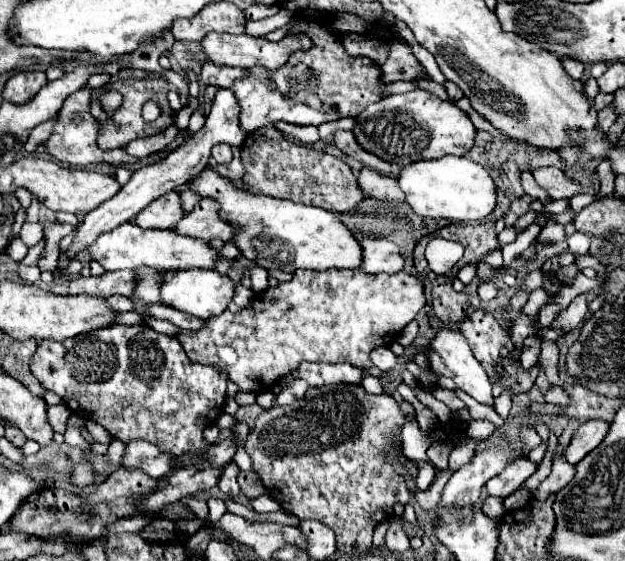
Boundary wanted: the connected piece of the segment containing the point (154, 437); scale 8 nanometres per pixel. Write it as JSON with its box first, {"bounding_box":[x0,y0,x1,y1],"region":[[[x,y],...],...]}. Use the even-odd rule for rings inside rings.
{"bounding_box":[29,325,227,457],"region":[[[111,325],[65,341],[41,341],[29,365],[39,383],[47,391],[57,393],[83,421],[103,425],[111,437],[123,443],[143,439],[177,457],[183,455],[183,451],[203,451],[203,447],[207,447],[203,431],[217,421],[227,399],[227,375],[223,375],[219,367],[191,363],[177,339],[161,335],[147,325]]]}

